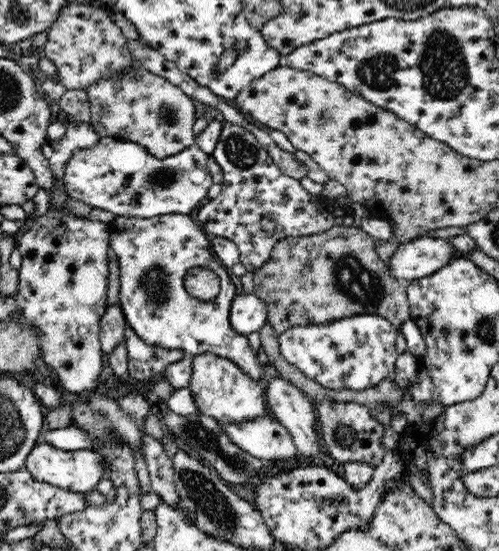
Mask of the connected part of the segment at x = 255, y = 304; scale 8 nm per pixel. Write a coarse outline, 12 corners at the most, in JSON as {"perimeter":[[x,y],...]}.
{"perimeter":[[254,294],[236,295],[230,321],[240,335],[267,324],[266,304]]}

